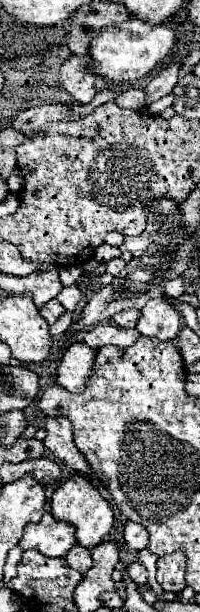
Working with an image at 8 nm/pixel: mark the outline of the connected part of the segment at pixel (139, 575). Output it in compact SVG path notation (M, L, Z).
M132 562L126 570L128 570L130 578L132 578L136 584L146 584L146 580L148 580L148 570L146 570L140 562Z

